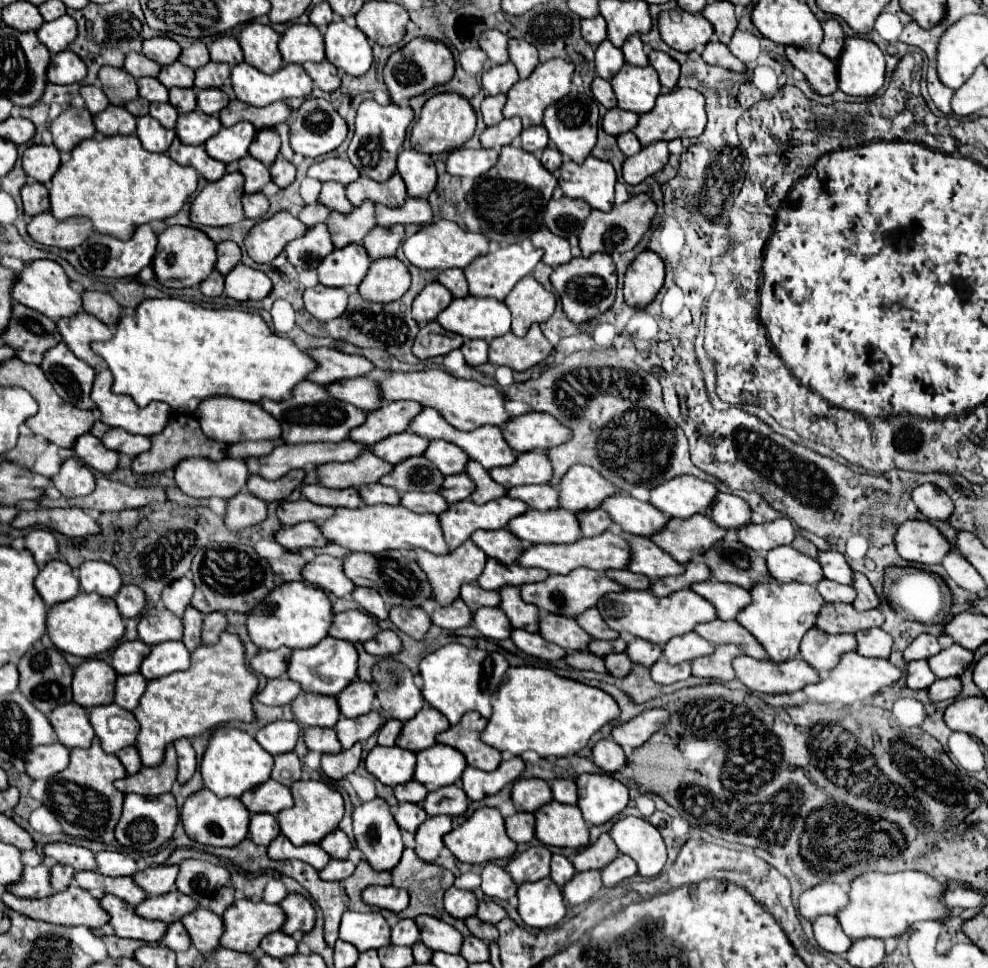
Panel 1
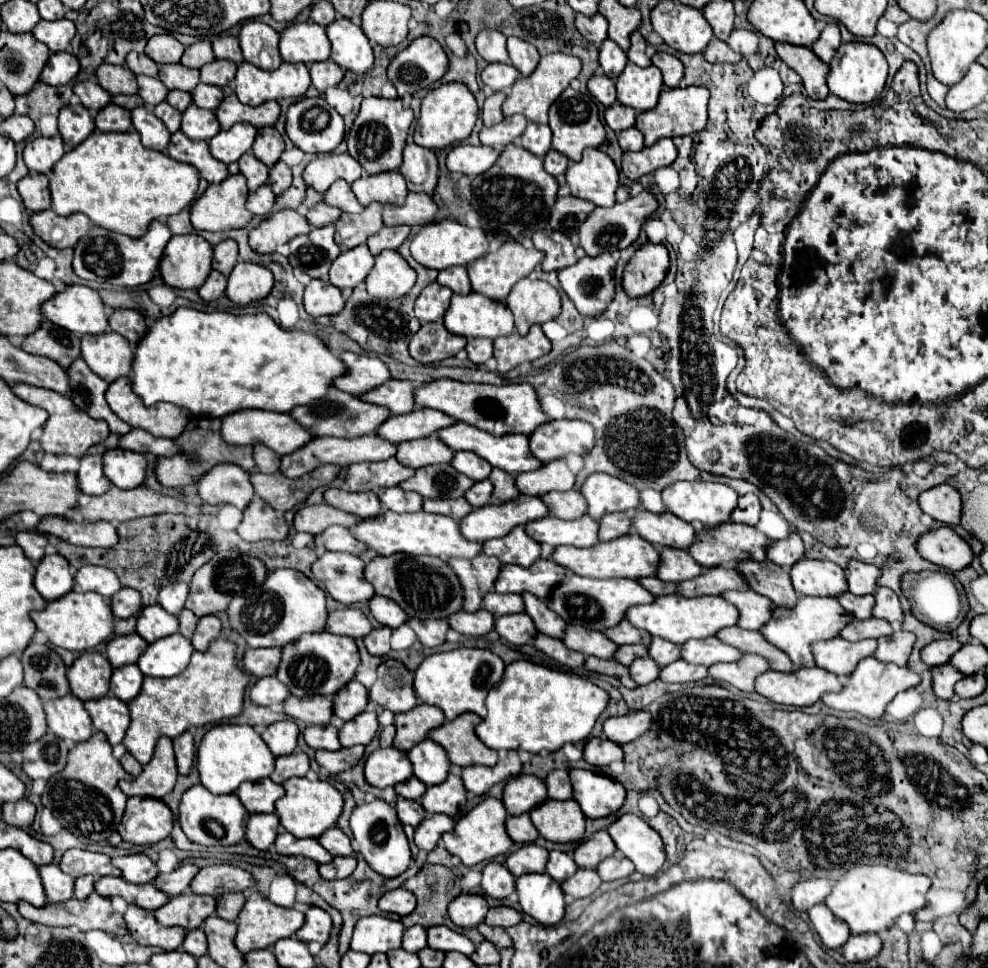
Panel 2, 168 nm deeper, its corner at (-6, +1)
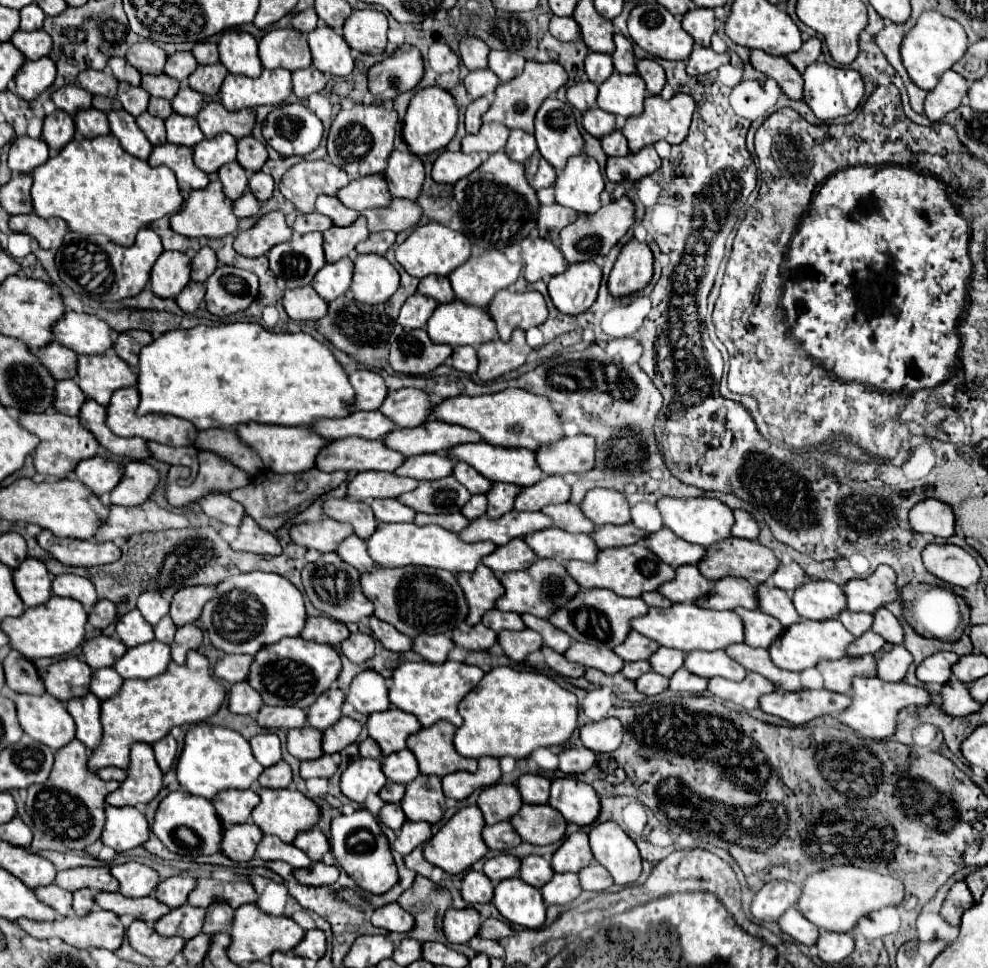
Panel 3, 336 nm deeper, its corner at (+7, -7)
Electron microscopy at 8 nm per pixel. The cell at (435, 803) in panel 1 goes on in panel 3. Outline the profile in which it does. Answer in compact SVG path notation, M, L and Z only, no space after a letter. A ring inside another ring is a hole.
M419 775L407 783L407 791L401 799L401 809L409 821L437 823L445 813L445 795L441 791L441 777Z

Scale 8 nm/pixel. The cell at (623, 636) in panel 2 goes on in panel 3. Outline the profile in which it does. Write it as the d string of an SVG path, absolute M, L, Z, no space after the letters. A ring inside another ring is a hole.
M631 631L629 637L625 639L625 643L615 647L615 653L625 661L647 661L649 655L653 655L653 651L657 651L657 647L661 647L661 645L655 643L653 639L647 639L645 635Z

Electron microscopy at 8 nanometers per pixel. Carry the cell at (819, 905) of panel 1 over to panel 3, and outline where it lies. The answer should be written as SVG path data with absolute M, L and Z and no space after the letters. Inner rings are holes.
M769 881L753 897L751 913L757 921L777 921L789 907L797 903L799 895L799 885L791 881Z

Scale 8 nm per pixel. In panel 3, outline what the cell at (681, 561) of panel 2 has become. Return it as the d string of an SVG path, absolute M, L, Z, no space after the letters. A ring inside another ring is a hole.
M695 565L677 567L677 577L659 587L659 593L673 603L695 603L697 599L709 595L713 583L701 575Z

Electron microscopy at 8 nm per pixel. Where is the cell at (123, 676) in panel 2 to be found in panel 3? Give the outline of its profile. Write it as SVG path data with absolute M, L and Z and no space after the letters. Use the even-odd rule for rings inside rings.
M113 667L97 669L97 671L93 671L93 679L91 679L89 691L95 693L103 701L103 699L109 699L115 693L119 693L121 685L123 685L123 679L117 675L117 671L113 671Z

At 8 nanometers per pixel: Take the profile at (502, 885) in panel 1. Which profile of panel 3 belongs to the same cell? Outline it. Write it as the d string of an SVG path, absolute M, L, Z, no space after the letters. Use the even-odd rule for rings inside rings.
M469 869L467 875L463 877L463 883L461 883L461 897L469 905L491 903L491 899L493 899L493 883L491 883L491 879L487 879L479 871Z

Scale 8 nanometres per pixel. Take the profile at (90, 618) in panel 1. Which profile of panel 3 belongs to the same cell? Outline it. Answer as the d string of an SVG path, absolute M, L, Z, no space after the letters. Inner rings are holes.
M49 597L47 603L25 609L21 617L7 617L3 619L3 631L9 637L11 649L21 651L25 659L33 661L39 657L61 657L65 653L71 653L77 645L85 639L85 623L87 613L75 599L65 597Z

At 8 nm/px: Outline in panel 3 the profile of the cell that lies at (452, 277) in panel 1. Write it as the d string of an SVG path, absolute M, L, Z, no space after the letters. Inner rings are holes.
M431 275L431 277L423 277L419 281L419 287L417 291L421 295L427 295L427 297L433 297L437 303L451 303L455 299L455 293L451 289L451 283L447 277L441 277L441 275Z

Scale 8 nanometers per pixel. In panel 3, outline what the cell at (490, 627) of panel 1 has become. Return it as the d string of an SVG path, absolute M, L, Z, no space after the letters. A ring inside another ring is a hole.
M525 629L525 631L501 631L499 633L499 645L503 647L505 655L511 661L521 663L527 659L529 653L539 651L545 643L543 643L541 635L537 635L531 629Z

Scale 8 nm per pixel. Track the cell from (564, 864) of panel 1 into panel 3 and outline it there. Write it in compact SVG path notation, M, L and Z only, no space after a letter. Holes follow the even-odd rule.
M527 855L527 857L521 859L519 877L525 883L541 889L553 877L553 869L551 869L551 865L543 857L539 857L539 855Z

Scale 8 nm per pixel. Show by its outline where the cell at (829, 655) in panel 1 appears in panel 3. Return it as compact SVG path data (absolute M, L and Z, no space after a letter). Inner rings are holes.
M873 655L863 657L843 657L837 661L823 661L817 665L823 675L825 689L833 693L851 693L851 683L855 677L875 677L877 661Z

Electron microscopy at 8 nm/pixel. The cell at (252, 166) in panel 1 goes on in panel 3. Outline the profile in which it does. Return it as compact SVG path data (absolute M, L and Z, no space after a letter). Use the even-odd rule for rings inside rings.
M231 161L229 165L221 167L219 169L219 179L223 183L223 191L225 191L225 197L229 197L231 201L239 199L239 195L247 189L247 171L237 163L237 161Z

